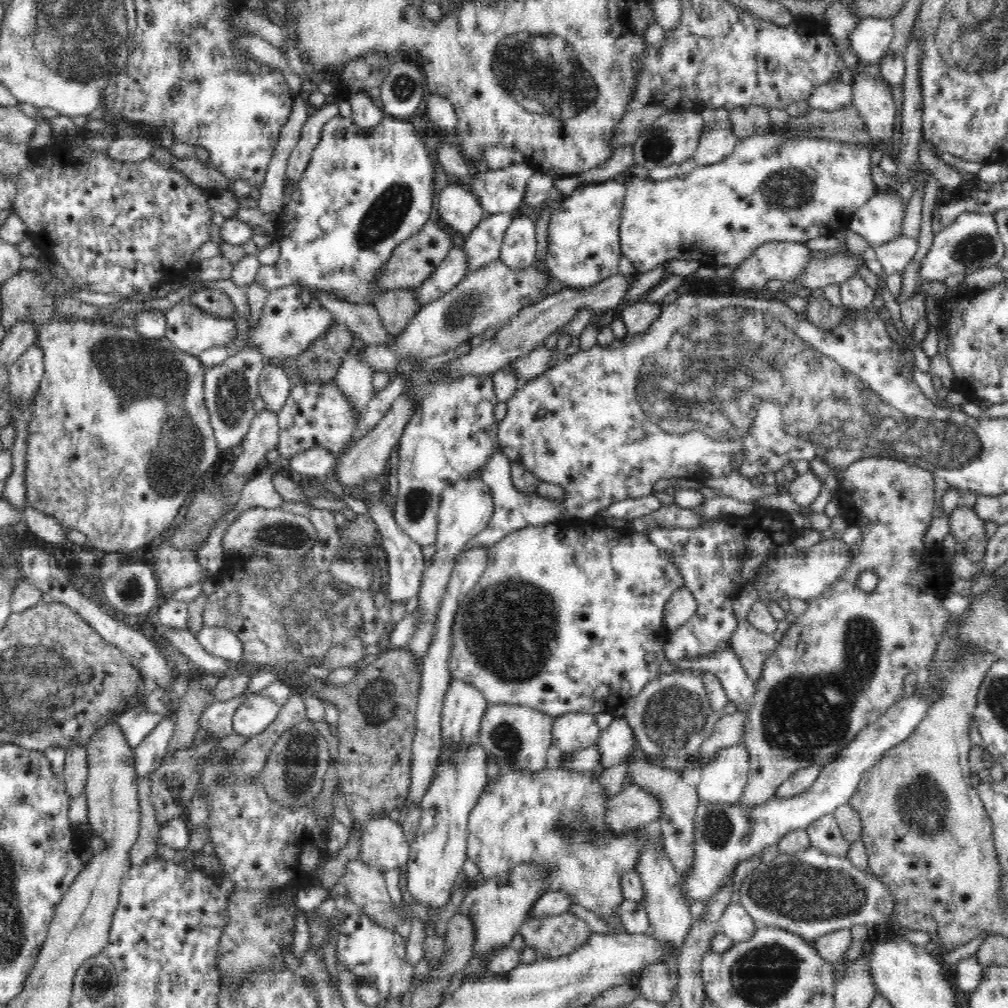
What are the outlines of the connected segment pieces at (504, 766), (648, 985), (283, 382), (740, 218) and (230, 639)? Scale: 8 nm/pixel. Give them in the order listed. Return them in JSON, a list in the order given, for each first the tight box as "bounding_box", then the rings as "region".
[{"bounding_box":[479,705,554,772],"region":[[[489,705],[482,718],[479,744],[492,756],[500,770],[538,772],[548,762],[548,750],[553,744],[551,734],[554,719],[529,706]]]},{"bounding_box":[640,962,677,1004],"region":[[[661,962],[650,964],[640,972],[640,995],[656,1004],[672,1004],[677,992],[677,976],[670,975]]]},{"bounding_box":[258,363,294,414],"region":[[[266,363],[258,376],[258,386],[265,408],[278,414],[286,404],[294,383],[290,382],[290,377],[286,375],[282,367]]]},{"bounding_box":[620,131,878,274],"region":[[[770,131],[744,138],[735,146],[734,152],[726,156],[722,162],[716,162],[714,165],[698,166],[683,178],[672,178],[661,182],[652,181],[650,176],[647,178],[637,178],[630,176],[627,179],[627,194],[621,211],[620,239],[621,252],[632,262],[634,268],[639,274],[650,272],[666,262],[673,260],[698,260],[701,264],[710,264],[720,268],[720,266],[733,266],[738,269],[741,262],[744,262],[748,255],[752,255],[754,250],[768,242],[796,242],[805,244],[810,240],[823,237],[834,237],[837,232],[848,229],[851,217],[858,208],[867,204],[872,196],[878,192],[874,187],[872,180],[872,170],[870,162],[870,152],[872,146],[852,144],[850,142],[838,142],[837,140],[826,140],[826,138],[788,138],[784,135],[777,136]]]},{"bounding_box":[196,624,243,664],"region":[[[203,624],[196,639],[209,654],[237,664],[243,662],[243,645],[232,631]]]}]

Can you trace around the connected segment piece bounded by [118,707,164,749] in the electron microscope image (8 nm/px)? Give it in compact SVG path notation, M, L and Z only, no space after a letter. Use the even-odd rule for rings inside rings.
M127 707L120 715L118 726L124 732L128 745L135 749L163 719L161 711L149 710L148 713L144 714L130 711Z

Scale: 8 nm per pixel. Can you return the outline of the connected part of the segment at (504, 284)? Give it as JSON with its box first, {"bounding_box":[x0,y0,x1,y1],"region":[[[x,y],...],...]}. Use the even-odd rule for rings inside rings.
{"bounding_box":[358,259,548,373],"region":[[[500,259],[492,261],[483,269],[468,273],[452,290],[433,302],[422,306],[406,330],[398,336],[392,336],[392,344],[375,346],[364,344],[358,355],[368,363],[372,370],[380,373],[396,372],[400,359],[406,357],[428,358],[453,351],[470,342],[474,336],[480,336],[488,328],[500,328],[508,325],[525,307],[536,305],[540,298],[548,295],[544,287],[548,284],[546,274],[536,269],[536,265],[512,270]]]}

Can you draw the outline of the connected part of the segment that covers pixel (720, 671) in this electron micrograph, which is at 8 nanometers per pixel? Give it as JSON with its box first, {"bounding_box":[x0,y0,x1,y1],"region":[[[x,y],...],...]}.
{"bounding_box":[678,648,755,713],"region":[[[730,648],[722,650],[722,652],[715,654],[715,656],[703,657],[701,660],[680,660],[678,664],[680,670],[690,669],[704,673],[713,673],[720,680],[731,703],[738,706],[738,712],[748,713],[751,709],[754,702],[755,682],[748,677],[748,674],[742,667],[740,658]]]}

